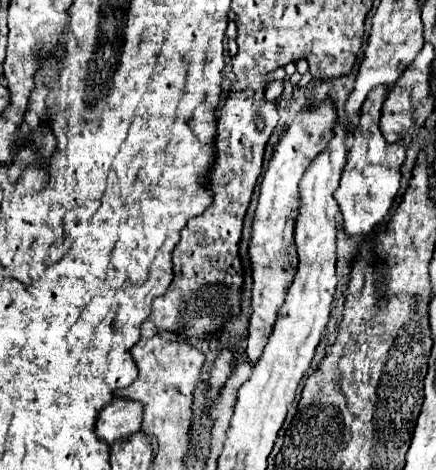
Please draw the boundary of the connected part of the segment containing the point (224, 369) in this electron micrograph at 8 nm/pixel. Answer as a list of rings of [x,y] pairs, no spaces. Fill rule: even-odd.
[[[222,350],[220,356],[218,356],[218,360],[216,360],[216,364],[214,364],[214,368],[212,368],[212,372],[210,372],[210,394],[208,394],[210,406],[216,400],[220,386],[228,380],[228,376],[232,372],[230,364],[232,364],[232,352],[230,350]]]

